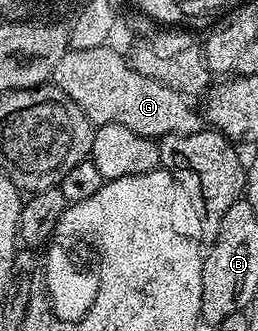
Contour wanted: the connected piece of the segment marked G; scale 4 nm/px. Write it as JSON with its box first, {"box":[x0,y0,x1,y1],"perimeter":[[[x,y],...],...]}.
{"box":[51,44,201,139],"perimeter":[[[105,44],[87,50],[69,49],[53,68],[51,81],[82,110],[95,126],[126,125],[136,134],[150,139],[161,139],[169,133],[196,133],[201,131],[201,115],[189,105],[189,99],[131,67],[129,61]]]}

